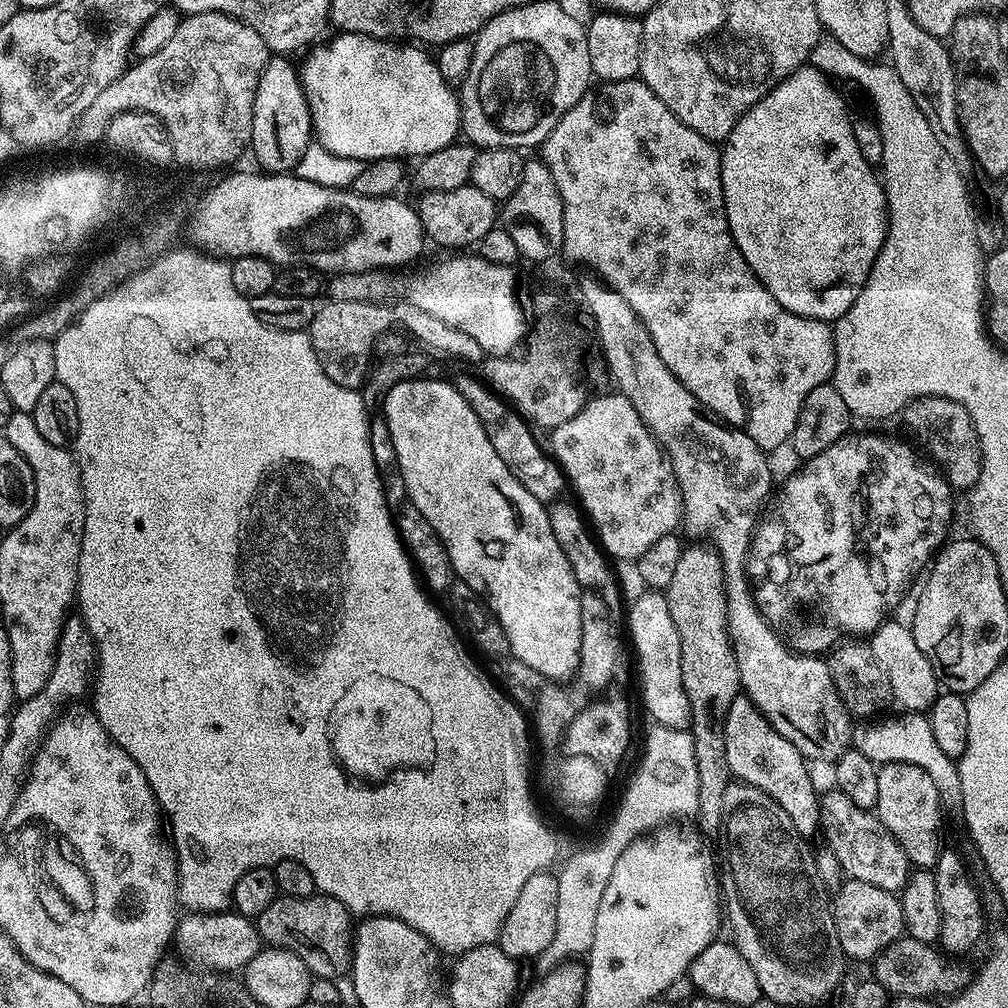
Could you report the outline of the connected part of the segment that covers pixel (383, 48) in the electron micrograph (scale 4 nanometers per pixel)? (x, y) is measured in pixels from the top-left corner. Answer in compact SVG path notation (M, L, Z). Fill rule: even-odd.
M357 32L336 34L329 44L319 44L307 53L309 56L304 60L304 69L303 66L299 69L298 79L308 100L315 139L330 154L365 162L406 156L423 158L449 148L461 135L457 93L442 78L435 59L427 56L423 47L379 40Z

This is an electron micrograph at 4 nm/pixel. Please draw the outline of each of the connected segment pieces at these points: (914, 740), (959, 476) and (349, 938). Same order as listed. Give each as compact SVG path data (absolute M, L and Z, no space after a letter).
M897 711L897 716L888 716L885 720L876 718L871 721L872 725L867 728L867 723L856 722L852 726L851 747L858 754L866 754L870 762L876 765L898 764L907 762L926 770L934 786L938 786L938 798L941 809L962 809L962 778L957 761L946 758L942 749L938 747L938 741L930 731L930 722L924 712Z
M919 396L918 399L911 400L904 409L902 419L909 434L913 436L911 439L923 449L926 456L928 451L927 459L948 481L949 489L971 490L975 486L978 474L982 474L982 450L978 430L962 405L941 396Z
M280 894L277 895L274 902L270 902L270 906L266 906L266 910L262 910L262 914L260 916L255 917L254 923L260 934L260 939L265 945L274 948L284 948L287 952L296 952L298 954L298 958L302 958L302 962L308 967L308 970L312 973L313 977L336 980L337 978L341 978L340 976L347 977L349 975L352 966L352 946L354 943L354 917L346 906L342 906L342 902L338 902L338 898L325 896L323 894L307 896L306 898L294 898L293 896Z

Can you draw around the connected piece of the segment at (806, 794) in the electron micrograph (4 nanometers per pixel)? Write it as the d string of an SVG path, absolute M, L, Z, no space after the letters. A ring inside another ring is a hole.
M741 694L730 702L730 714L726 714L726 762L728 771L739 783L749 784L762 794L770 794L794 822L794 830L805 838L821 831L820 796L816 784L808 773L809 761L798 751L754 706L754 702Z

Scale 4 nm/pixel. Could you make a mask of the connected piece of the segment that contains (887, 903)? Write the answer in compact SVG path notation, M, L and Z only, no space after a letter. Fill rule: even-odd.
M845 879L843 883L831 897L838 942L849 961L875 961L881 950L905 935L900 897L897 893L882 890L882 886L870 886L870 882Z

